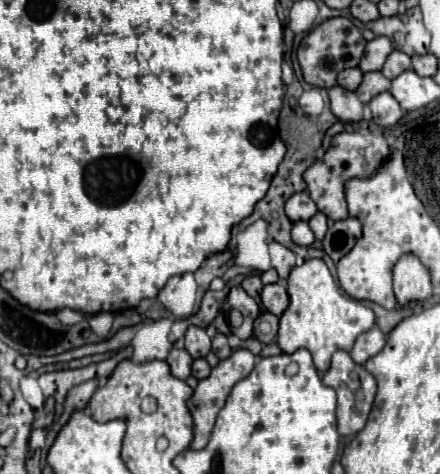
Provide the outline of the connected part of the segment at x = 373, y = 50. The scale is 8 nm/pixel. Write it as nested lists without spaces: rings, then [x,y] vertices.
[[[376,36],[374,40],[370,40],[366,44],[366,52],[364,52],[364,58],[360,62],[360,70],[362,72],[382,70],[390,52],[392,52],[392,40],[386,36]]]

